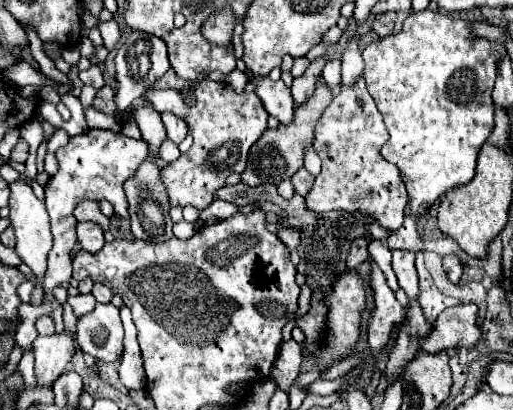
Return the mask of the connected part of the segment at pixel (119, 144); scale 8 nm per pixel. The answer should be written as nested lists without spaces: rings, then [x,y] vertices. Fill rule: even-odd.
[[[87,129],[85,133],[71,137],[67,145],[57,149],[59,171],[53,175],[45,187],[45,205],[51,217],[51,235],[53,249],[49,251],[49,267],[43,275],[43,291],[51,293],[53,287],[67,283],[71,279],[71,249],[77,241],[75,235],[75,217],[73,209],[83,199],[103,201],[107,199],[119,217],[127,217],[127,199],[123,193],[123,181],[135,173],[135,169],[147,157],[147,143],[131,139],[123,133],[107,131],[107,129]]]

